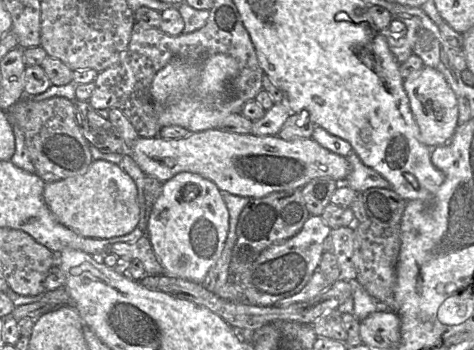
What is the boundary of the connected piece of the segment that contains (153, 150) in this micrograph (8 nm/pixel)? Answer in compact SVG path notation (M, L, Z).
M222 129L194 132L187 138L138 137L129 155L146 176L165 182L181 172L198 174L212 181L221 192L262 198L273 192L301 189L308 182L328 177L344 183L349 173L346 157L318 144L312 138L286 141L277 135L237 134Z

